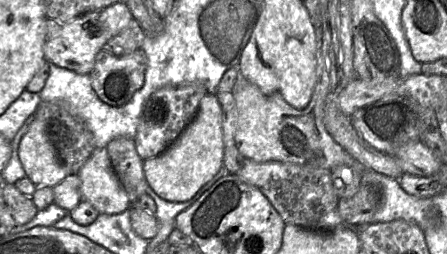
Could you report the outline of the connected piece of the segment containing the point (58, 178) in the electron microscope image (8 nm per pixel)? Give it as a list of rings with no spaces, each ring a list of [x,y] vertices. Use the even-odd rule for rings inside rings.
[[[39,107],[19,146],[19,158],[26,176],[36,186],[54,187],[70,175],[51,139],[49,125],[50,110]]]

